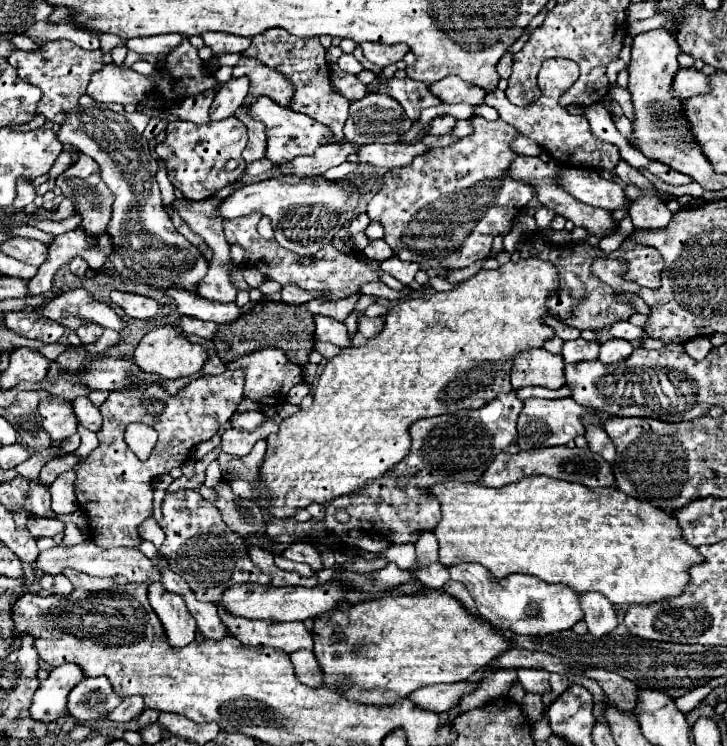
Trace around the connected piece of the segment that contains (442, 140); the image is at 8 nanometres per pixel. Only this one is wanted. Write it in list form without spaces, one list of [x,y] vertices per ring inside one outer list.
[[[446,134],[441,136],[434,136],[434,135],[426,135],[422,139],[422,142],[425,145],[428,145],[430,148],[442,148],[447,147],[448,145],[451,145],[452,143],[455,143],[458,141],[458,137],[452,135],[452,134]]]

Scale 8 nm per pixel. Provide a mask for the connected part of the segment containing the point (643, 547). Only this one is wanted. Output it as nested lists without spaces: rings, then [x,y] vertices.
[[[544,475],[524,477],[504,487],[482,487],[478,483],[434,485],[432,493],[440,499],[442,519],[434,529],[440,543],[440,563],[480,563],[496,577],[510,573],[536,575],[546,583],[562,583],[576,593],[598,591],[614,605],[648,605],[672,599],[688,587],[688,569],[702,563],[702,555],[692,545],[684,543],[680,523],[676,517],[644,503],[636,497],[624,495],[616,487],[600,491],[588,489],[580,483],[558,481]]]

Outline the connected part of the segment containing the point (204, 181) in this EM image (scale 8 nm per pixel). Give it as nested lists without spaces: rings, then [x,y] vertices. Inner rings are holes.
[[[228,117],[224,121],[208,123],[208,125],[196,125],[196,123],[186,123],[186,121],[174,121],[166,129],[166,141],[156,145],[156,153],[160,159],[166,161],[168,167],[168,179],[176,189],[184,193],[186,199],[190,201],[202,201],[210,197],[216,189],[232,183],[238,179],[238,175],[244,173],[244,159],[242,159],[242,149],[246,147],[248,135],[246,127],[240,119]],[[228,159],[238,161],[238,169],[232,173],[224,171],[224,163]]]

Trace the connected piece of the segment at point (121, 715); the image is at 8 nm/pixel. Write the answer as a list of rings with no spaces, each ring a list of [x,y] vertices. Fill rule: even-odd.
[[[132,695],[132,697],[126,697],[114,711],[110,711],[108,719],[116,723],[128,723],[136,719],[142,711],[144,711],[144,701],[140,699],[140,695]]]

